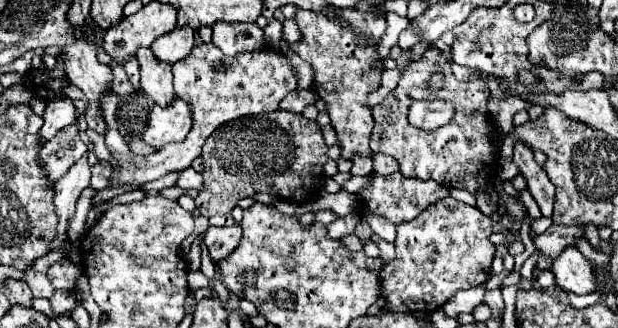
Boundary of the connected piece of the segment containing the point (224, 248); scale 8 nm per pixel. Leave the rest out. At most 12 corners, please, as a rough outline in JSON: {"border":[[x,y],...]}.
{"border":[[209,227],[203,243],[213,263],[241,239],[241,227]]}

